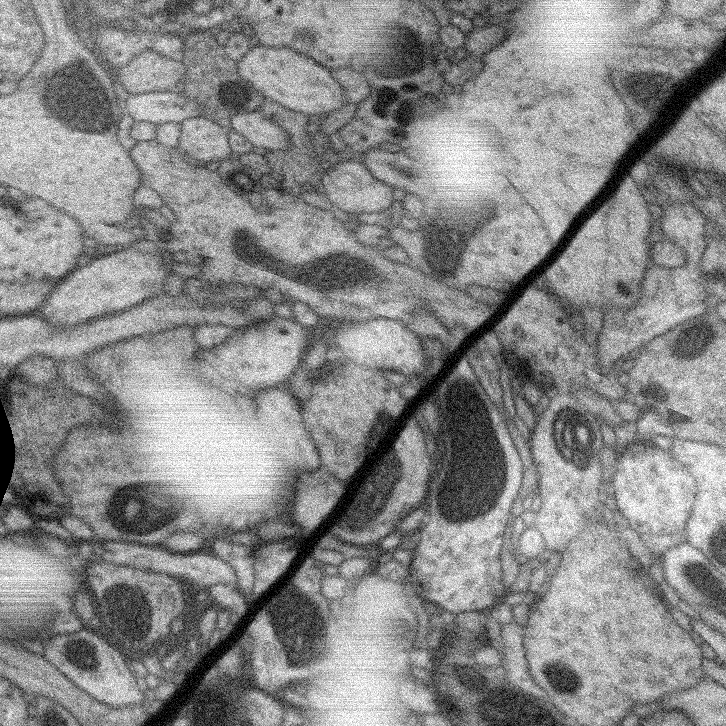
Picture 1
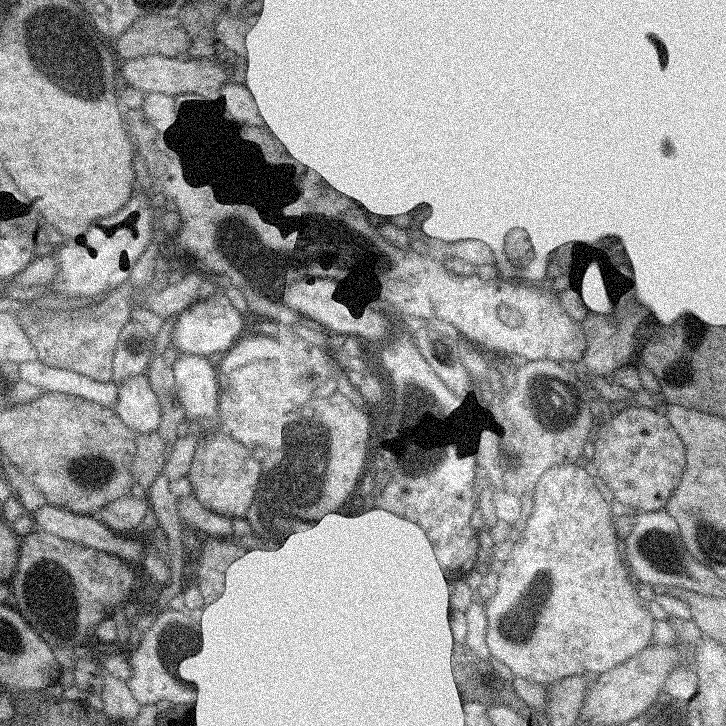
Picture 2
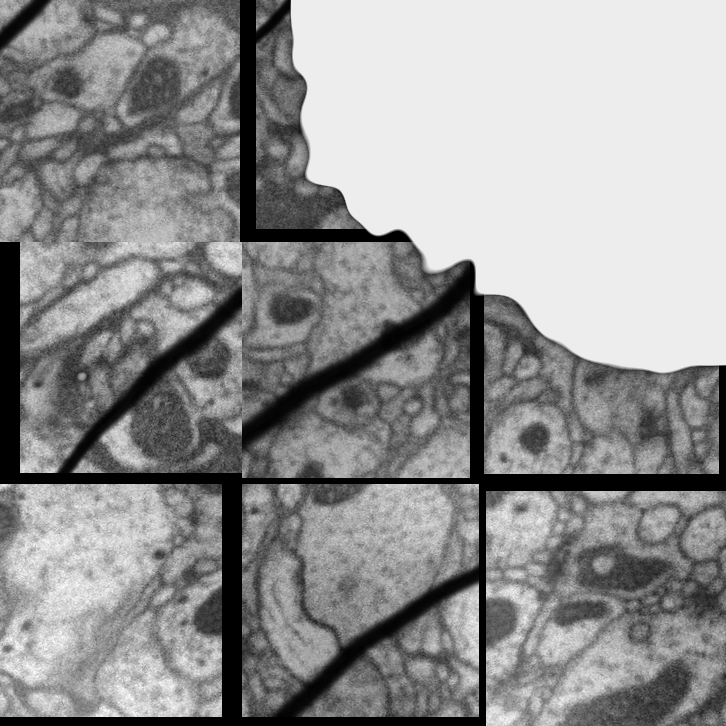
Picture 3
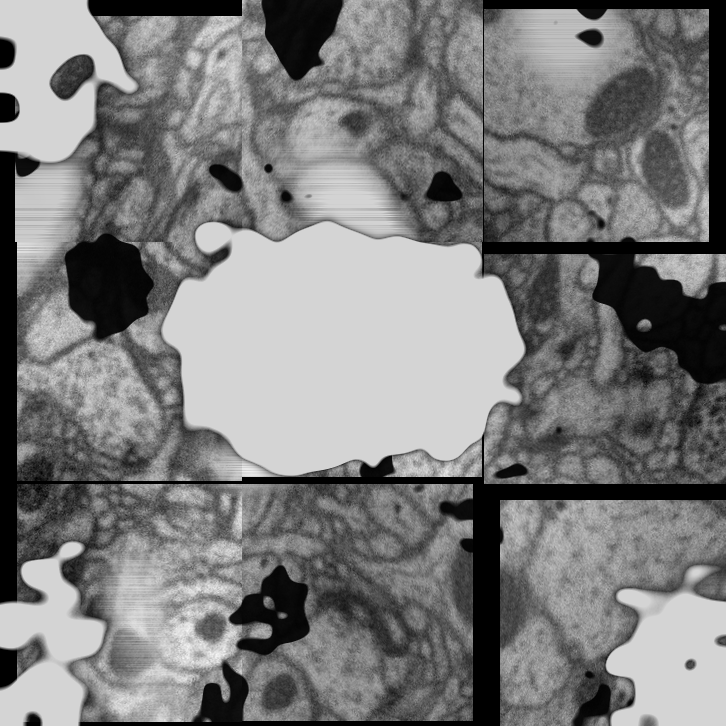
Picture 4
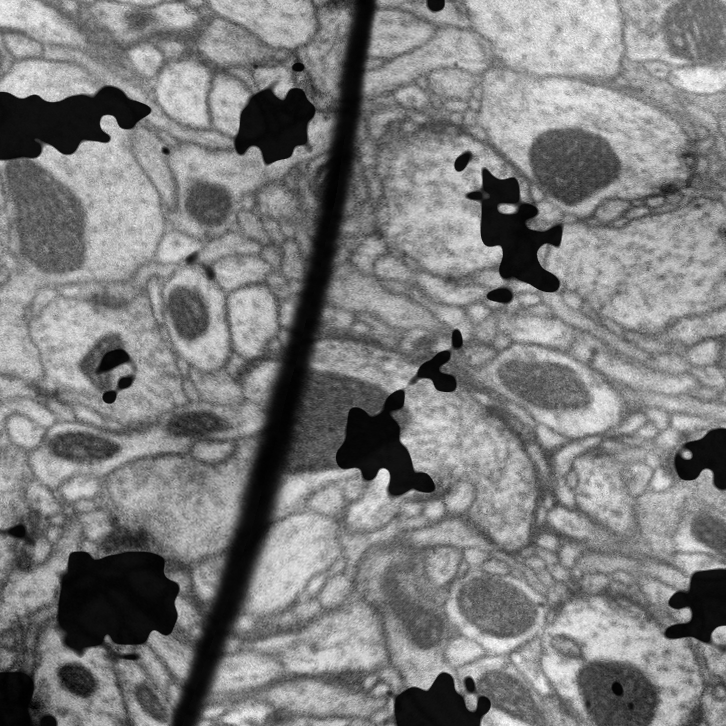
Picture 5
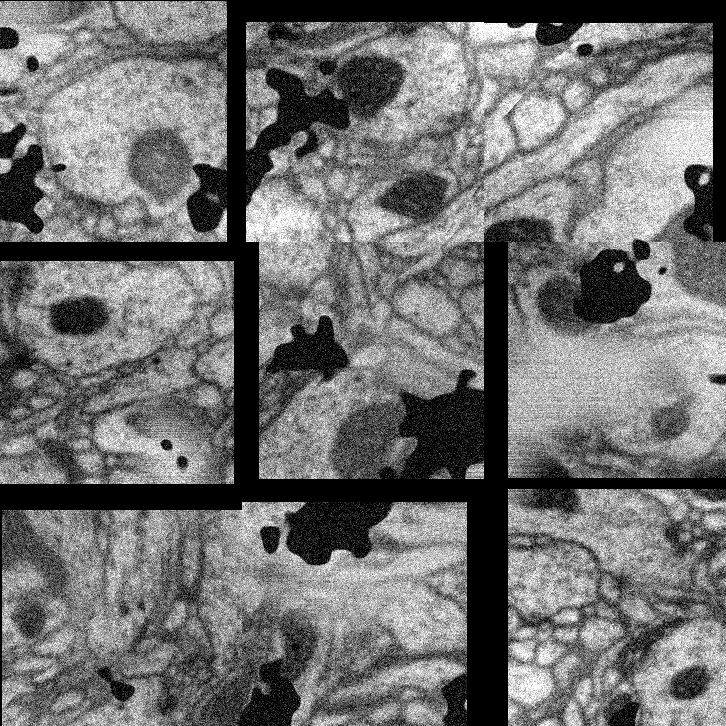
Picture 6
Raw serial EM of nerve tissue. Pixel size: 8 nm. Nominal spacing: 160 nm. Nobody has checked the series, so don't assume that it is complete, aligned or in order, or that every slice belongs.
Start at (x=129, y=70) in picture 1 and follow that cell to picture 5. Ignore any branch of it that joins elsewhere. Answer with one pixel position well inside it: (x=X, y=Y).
(x=225, y=43)

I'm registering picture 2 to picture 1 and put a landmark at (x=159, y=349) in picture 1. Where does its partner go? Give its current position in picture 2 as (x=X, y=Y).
(x=115, y=333)

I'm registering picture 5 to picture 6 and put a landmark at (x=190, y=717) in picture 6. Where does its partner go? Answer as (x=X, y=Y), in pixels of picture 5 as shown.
(x=534, y=608)

